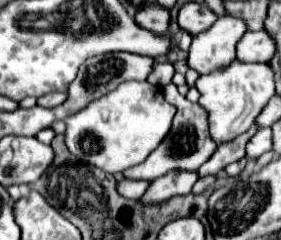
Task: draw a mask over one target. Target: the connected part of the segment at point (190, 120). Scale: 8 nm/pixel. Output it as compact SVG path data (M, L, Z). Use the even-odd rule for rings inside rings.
M173 83L163 87L163 97L175 105L177 113L173 117L173 129L169 131L169 135L165 137L165 141L161 141L161 145L141 163L141 165L133 165L129 169L123 171L123 175L127 179L143 179L143 181L155 181L157 177L169 173L169 171L197 171L217 149L217 145L213 143L211 135L209 135L209 121L207 121L207 113L199 103L191 103L187 101Z

